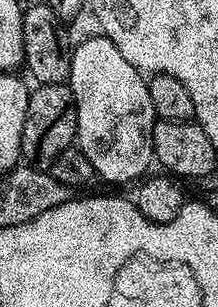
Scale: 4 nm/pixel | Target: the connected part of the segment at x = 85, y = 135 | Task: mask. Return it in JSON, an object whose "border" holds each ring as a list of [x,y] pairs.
{"border":[[[96,33],[85,39],[69,56],[69,77],[67,85],[73,90],[77,106],[76,146],[91,161],[96,178],[109,183],[129,183],[140,180],[150,170],[153,157],[153,124],[155,116],[151,105],[151,93],[146,76],[138,71],[104,33]]]}

